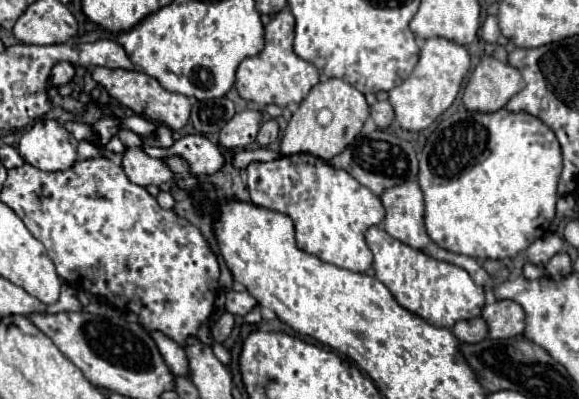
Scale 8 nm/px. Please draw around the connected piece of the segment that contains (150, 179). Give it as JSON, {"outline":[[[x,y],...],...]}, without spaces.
{"outline":[[[120,127],[116,137],[128,149],[124,153],[122,167],[132,183],[140,187],[148,187],[148,185],[162,185],[162,183],[174,181],[176,177],[174,171],[162,159],[152,159],[152,157],[146,157],[146,153],[142,153],[142,139],[134,131]]]}

